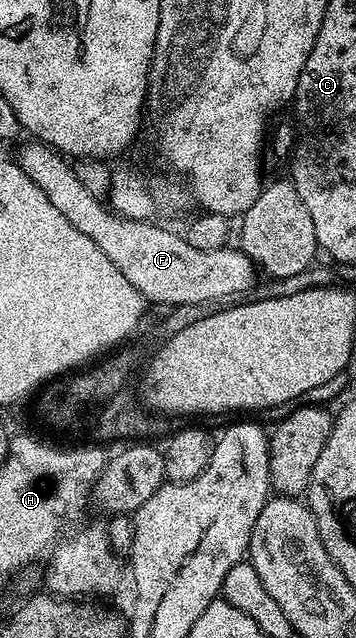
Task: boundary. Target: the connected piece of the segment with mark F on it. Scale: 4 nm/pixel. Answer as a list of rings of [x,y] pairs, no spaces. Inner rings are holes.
[[[26,142],[19,147],[19,156],[17,156],[19,168],[41,189],[41,193],[45,193],[45,197],[49,197],[49,201],[53,201],[54,207],[61,212],[61,217],[65,217],[65,221],[69,221],[69,225],[73,225],[77,233],[85,233],[85,237],[89,237],[89,241],[93,241],[97,249],[101,249],[101,253],[105,253],[105,257],[109,257],[109,261],[113,261],[113,265],[117,265],[117,269],[125,273],[129,285],[133,285],[133,289],[141,292],[148,304],[201,303],[211,305],[214,299],[227,299],[230,295],[239,295],[254,285],[257,268],[243,250],[231,245],[210,249],[209,252],[195,249],[189,245],[187,238],[180,232],[178,235],[177,232],[170,231],[167,227],[158,227],[158,222],[126,219],[123,215],[114,214],[110,206],[105,205],[104,200],[93,197],[92,193],[81,185],[74,166],[60,152],[53,147],[48,147],[45,143]]]

